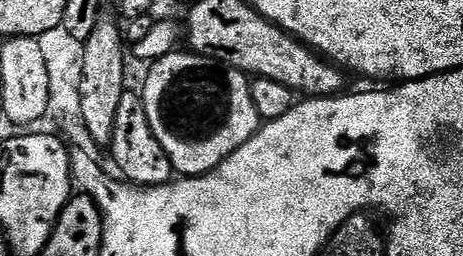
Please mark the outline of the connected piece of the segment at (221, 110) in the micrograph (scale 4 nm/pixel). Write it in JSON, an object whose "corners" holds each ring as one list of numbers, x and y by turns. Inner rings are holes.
{"corners":[[189,50,172,51,151,63,151,74,140,95,152,126,152,134,156,134,156,142,164,146,164,154,168,154,175,173,187,177,211,172,258,132,260,121,256,102,252,102,250,82,251,77,238,68,230,68,219,60,199,56]]}

